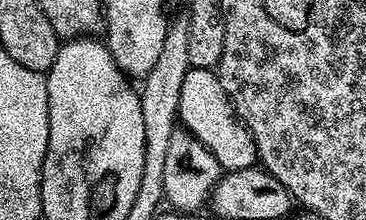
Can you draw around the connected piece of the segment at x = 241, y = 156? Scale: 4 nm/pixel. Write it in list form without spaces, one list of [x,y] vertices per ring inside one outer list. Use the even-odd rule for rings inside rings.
[[[189,67],[180,91],[178,120],[194,134],[194,138],[198,138],[198,142],[202,142],[202,146],[210,150],[210,154],[214,154],[214,158],[218,158],[221,169],[237,172],[257,163],[254,138],[232,108],[222,90],[222,82],[213,69]]]

